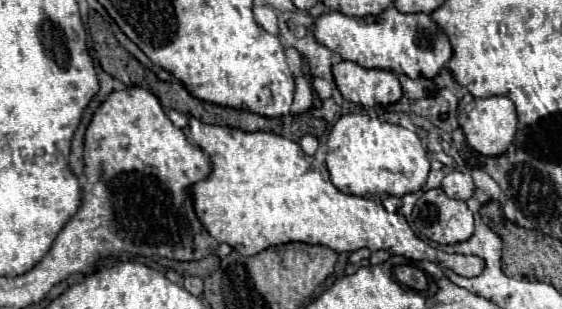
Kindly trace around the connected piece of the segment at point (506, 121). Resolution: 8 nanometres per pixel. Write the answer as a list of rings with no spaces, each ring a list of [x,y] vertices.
[[[466,94],[460,100],[458,106],[458,122],[462,132],[466,134],[468,144],[478,150],[484,156],[500,156],[508,150],[508,146],[514,142],[516,136],[516,108],[514,102],[506,96],[492,96],[492,98],[474,98],[472,94]]]

